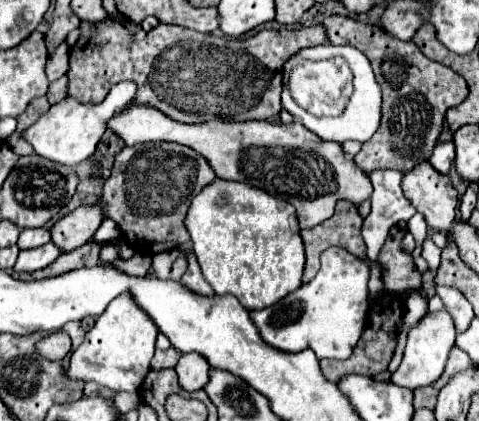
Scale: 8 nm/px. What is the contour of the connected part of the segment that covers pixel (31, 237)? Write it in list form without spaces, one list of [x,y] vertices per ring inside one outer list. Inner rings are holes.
[[[32,228],[32,230],[22,230],[20,238],[18,238],[18,248],[26,250],[26,248],[38,248],[42,244],[50,242],[50,232],[46,228]]]

